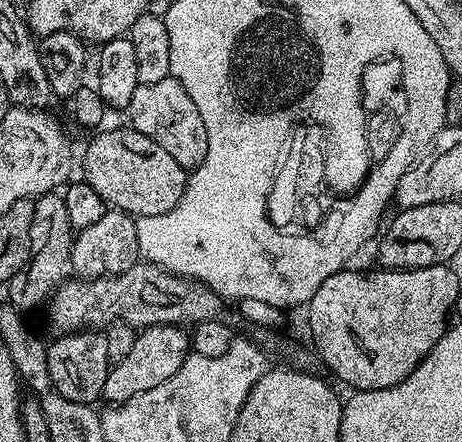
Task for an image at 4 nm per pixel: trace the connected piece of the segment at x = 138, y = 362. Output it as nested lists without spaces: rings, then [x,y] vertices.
[[[155,324],[151,328],[144,328],[138,333],[129,349],[129,354],[121,358],[121,362],[112,364],[107,371],[102,399],[111,406],[124,404],[129,398],[137,394],[145,394],[145,390],[153,390],[153,386],[161,386],[187,360],[189,355],[189,336],[182,327],[173,324]]]

